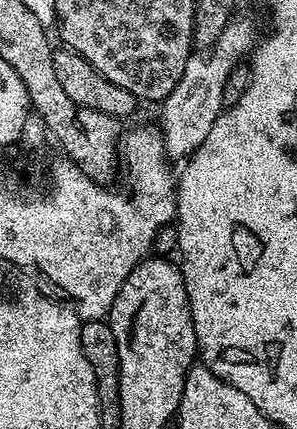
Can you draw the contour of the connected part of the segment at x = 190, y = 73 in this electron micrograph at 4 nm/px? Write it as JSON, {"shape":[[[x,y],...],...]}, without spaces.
{"shape":[[[231,18],[230,24],[222,30],[214,46],[209,48],[210,59],[205,59],[202,56],[205,54],[202,53],[192,53],[188,57],[188,65],[184,65],[184,74],[181,75],[176,89],[172,89],[172,93],[168,93],[168,97],[160,104],[160,130],[166,157],[171,161],[185,161],[196,149],[200,149],[200,145],[204,145],[204,137],[208,137],[212,125],[216,125],[216,117],[223,113],[224,104],[227,102],[226,86],[230,83],[234,66],[245,55],[247,58],[256,46],[253,21],[238,18]]]}

